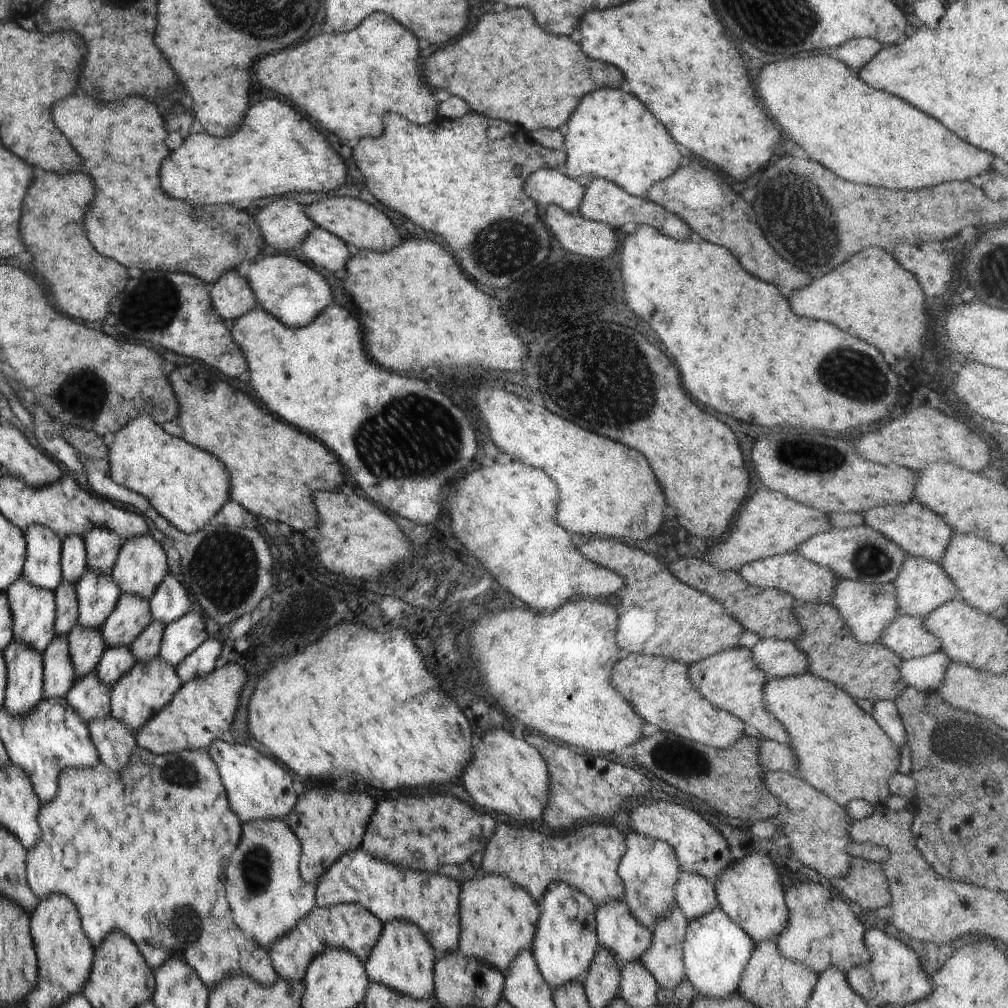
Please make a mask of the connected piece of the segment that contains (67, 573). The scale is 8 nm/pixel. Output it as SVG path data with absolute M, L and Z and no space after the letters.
M75 535L61 540L61 576L65 584L75 588L84 572L88 571L85 545L82 538Z

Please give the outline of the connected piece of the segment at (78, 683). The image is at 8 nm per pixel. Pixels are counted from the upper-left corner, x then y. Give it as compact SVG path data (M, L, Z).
M94 673L84 677L76 676L75 684L65 695L67 704L90 725L92 719L104 719L111 716L110 689L103 686Z

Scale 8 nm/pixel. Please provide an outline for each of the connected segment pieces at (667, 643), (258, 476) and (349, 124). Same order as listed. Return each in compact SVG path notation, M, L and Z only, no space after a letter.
M594 538L594 540L588 540L586 544L582 544L580 554L586 556L591 562L596 562L596 565L612 570L623 579L623 588L617 593L621 604L617 608L619 616L615 636L620 654L632 652L648 654L648 656L652 654L688 665L706 659L715 653L719 654L725 649L734 649L739 646L740 634L744 628L724 612L716 600L677 580L669 572L669 569L654 556L636 548L630 548L626 544L614 542L614 540L602 542L602 538Z
M200 362L180 366L170 372L167 378L180 404L178 424L182 428L182 440L210 452L212 456L216 456L216 460L224 462L232 476L230 498L234 502L238 502L247 512L256 516L290 524L294 530L306 530L316 526L316 508L312 504L310 494L314 490L336 490L336 486L342 484L340 464L332 452L328 452L320 442L316 444L316 440L308 434L300 434L300 430L264 412L250 398L244 398L244 394L234 394L228 386L224 386L224 380L220 380L220 376L212 372L211 367Z
M372 14L368 18L362 20L362 24L358 28L354 28L352 32L346 32L346 34L318 34L314 36L312 40L308 42L302 42L302 44L296 44L296 48L284 48L280 50L278 54L270 54L262 60L258 60L254 64L254 72L260 80L262 86L266 86L268 90L274 90L276 94L282 94L284 100L288 100L288 104L292 104L292 108L300 108L300 112L304 112L304 116L308 116L308 120L312 120L312 124L316 124L316 128L320 128L320 132L328 132L328 136L340 136L344 140L356 140L356 138L366 138L366 136L380 136L382 134L382 114L384 112L396 112L408 120L412 120L414 124L428 124L436 118L436 100L430 96L430 92L426 90L426 86L420 82L418 78L418 42L416 38L406 30L402 28L398 22L394 22L388 14Z

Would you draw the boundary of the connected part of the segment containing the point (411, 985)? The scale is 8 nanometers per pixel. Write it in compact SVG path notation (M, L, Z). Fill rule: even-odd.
M393 921L383 925L380 939L363 966L369 983L382 984L415 1000L425 1000L432 996L435 990L434 964L438 957L414 924Z

